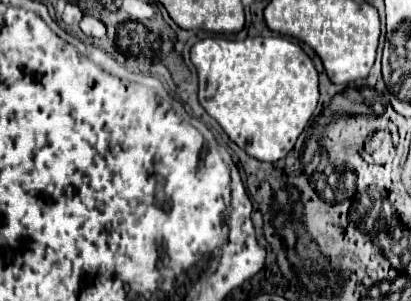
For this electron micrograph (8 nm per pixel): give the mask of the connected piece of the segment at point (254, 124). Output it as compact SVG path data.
M208 37L192 47L190 59L198 71L200 105L220 123L226 135L258 161L278 161L286 157L318 103L318 71L302 47L282 37L246 37L244 41Z

